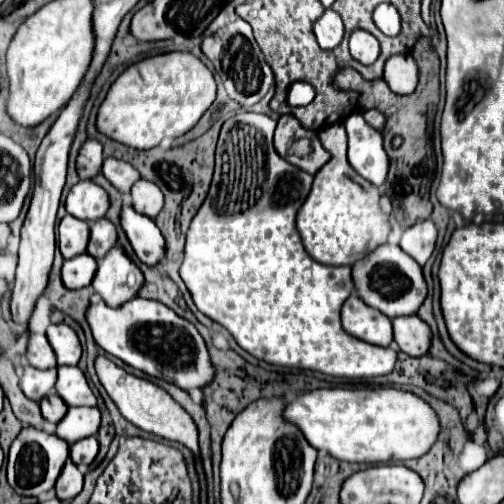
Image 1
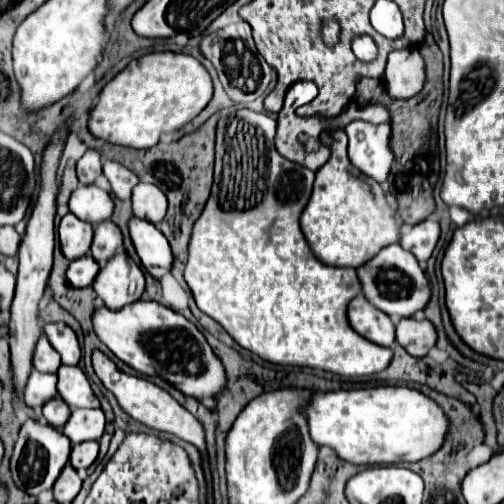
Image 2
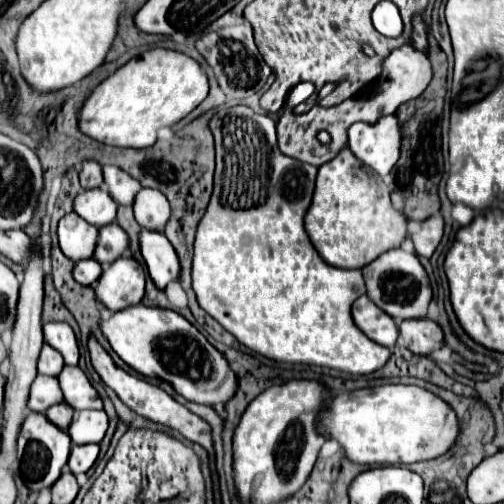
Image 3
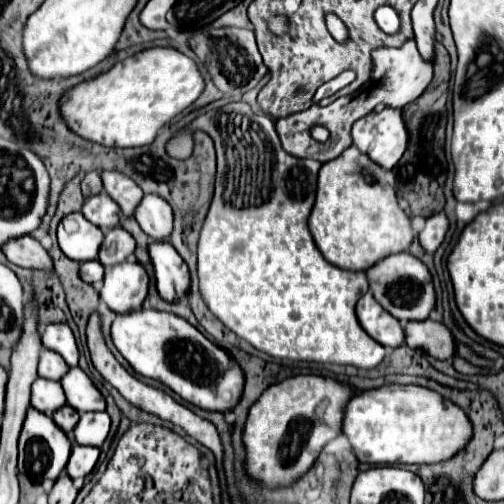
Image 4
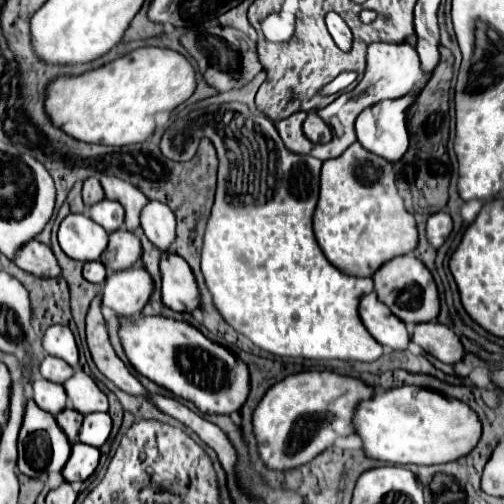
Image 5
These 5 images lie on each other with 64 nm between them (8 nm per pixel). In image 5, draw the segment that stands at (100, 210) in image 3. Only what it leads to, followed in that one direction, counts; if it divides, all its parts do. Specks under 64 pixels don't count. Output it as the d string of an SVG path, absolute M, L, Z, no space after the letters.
M106 198L88 206L86 212L88 212L88 218L94 220L96 224L100 224L106 232L114 232L114 230L122 228L122 224L124 224L124 208Z

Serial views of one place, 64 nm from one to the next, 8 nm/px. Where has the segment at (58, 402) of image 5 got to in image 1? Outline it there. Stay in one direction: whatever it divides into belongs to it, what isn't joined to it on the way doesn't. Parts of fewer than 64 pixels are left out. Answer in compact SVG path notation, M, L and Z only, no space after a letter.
M26 366L20 378L20 388L28 398L38 402L54 390L54 382L56 382L56 368L38 370L38 368Z

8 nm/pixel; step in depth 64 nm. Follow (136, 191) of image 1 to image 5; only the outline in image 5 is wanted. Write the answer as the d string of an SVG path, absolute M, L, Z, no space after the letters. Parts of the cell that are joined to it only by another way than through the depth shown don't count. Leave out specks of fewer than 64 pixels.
M150 200L140 212L140 226L156 248L160 248L162 252L172 248L176 238L176 216L166 204Z

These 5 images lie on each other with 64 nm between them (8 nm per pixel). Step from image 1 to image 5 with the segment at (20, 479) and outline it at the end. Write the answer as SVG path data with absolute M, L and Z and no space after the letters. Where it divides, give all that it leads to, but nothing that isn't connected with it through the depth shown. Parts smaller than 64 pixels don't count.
M28 400L28 408L26 408L24 422L22 422L20 436L18 436L18 468L20 468L20 472L30 478L38 478L44 472L46 474L60 472L64 468L64 464L68 462L68 456L70 456L70 440L56 424L56 418L52 414L36 408L36 404L32 404L32 400Z

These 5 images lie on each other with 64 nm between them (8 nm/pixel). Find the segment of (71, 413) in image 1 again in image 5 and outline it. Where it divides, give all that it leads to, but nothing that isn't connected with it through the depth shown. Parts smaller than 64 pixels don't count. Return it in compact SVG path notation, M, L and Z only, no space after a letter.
M102 412L88 414L88 416L84 416L84 422L80 426L78 440L82 444L90 444L90 446L100 448L108 440L110 430L112 430L112 420L108 414L102 414Z

